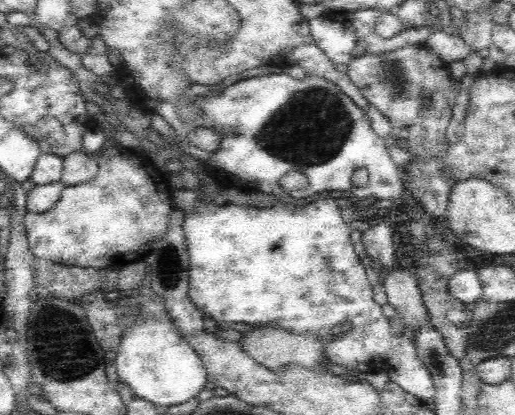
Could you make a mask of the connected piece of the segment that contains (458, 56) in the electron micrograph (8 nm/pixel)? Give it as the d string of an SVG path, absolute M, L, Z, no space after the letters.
M442 29L433 30L422 45L447 64L462 61L473 51L461 37L453 37L450 31L444 32Z

